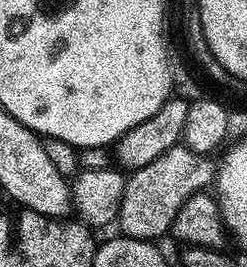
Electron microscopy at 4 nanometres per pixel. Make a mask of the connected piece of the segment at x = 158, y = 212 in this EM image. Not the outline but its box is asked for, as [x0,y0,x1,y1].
[117,144,217,242]

